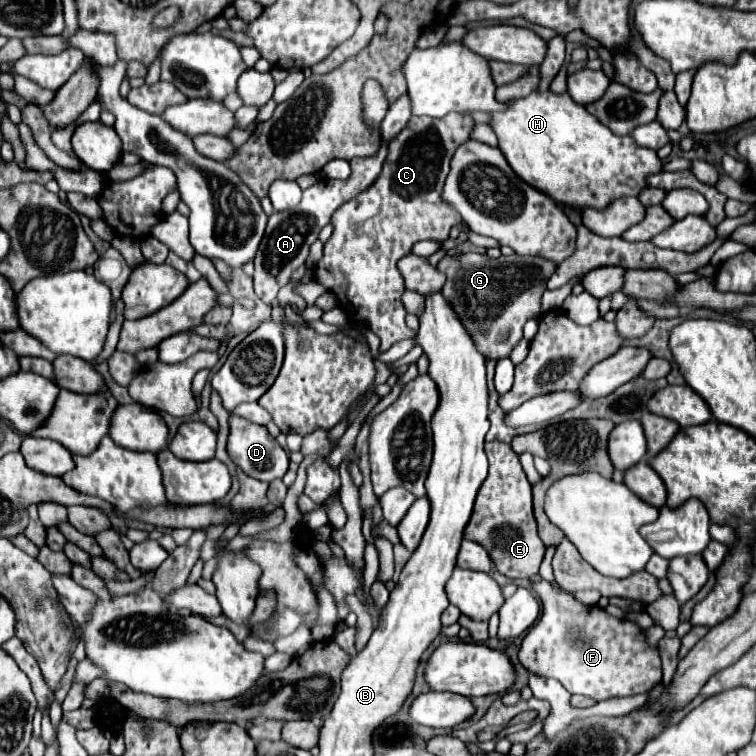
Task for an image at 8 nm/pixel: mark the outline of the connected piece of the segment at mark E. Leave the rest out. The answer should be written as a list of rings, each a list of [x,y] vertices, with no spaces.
[[[501,441],[485,443],[485,455],[489,459],[489,475],[477,493],[473,515],[463,531],[463,537],[485,547],[501,575],[509,579],[531,579],[537,575],[545,553],[545,545],[537,535],[537,523],[533,517],[531,483],[527,481],[511,445]]]

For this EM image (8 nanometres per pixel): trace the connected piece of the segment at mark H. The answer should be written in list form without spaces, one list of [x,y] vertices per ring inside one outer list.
[[[533,91],[531,95],[527,95],[527,97],[523,97],[523,99],[509,101],[507,105],[509,105],[509,109],[503,111],[503,113],[491,113],[491,127],[493,127],[493,131],[495,131],[497,137],[499,137],[499,149],[503,151],[503,155],[505,155],[507,163],[511,165],[511,169],[513,169],[525,183],[529,183],[529,185],[535,187],[537,191],[543,191],[545,195],[549,195],[555,203],[559,203],[559,205],[563,205],[563,207],[571,207],[571,209],[579,209],[579,211],[583,211],[583,209],[587,209],[587,207],[591,207],[591,209],[605,209],[605,207],[611,205],[611,201],[619,199],[619,197],[627,197],[627,195],[637,197],[639,191],[641,191],[643,187],[647,187],[647,177],[649,177],[649,175],[655,175],[655,173],[659,173],[659,171],[663,169],[663,165],[661,165],[661,161],[659,161],[659,157],[657,157],[657,153],[655,153],[653,149],[639,147],[633,137],[619,137],[619,135],[607,131],[607,127],[603,127],[603,123],[599,123],[599,119],[595,119],[595,115],[591,115],[583,105],[575,103],[567,93],[555,95],[555,93],[551,93],[551,91],[545,91],[545,93]]]

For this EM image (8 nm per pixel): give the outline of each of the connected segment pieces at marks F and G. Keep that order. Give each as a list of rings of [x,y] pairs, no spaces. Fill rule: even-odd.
[[[545,579],[531,583],[531,587],[543,603],[543,621],[535,623],[529,629],[519,649],[519,661],[525,665],[527,671],[539,677],[557,679],[569,693],[579,693],[595,701],[645,693],[651,691],[661,681],[659,647],[647,643],[645,631],[635,621],[617,619],[609,615],[605,609],[601,609],[599,605],[585,605],[577,601],[573,593],[565,589],[557,589]]]
[[[461,253],[461,255],[445,255],[437,269],[447,275],[447,283],[443,285],[443,297],[447,303],[451,303],[451,309],[459,315],[463,327],[467,327],[467,333],[471,335],[475,349],[491,361],[499,361],[503,357],[509,357],[513,347],[523,337],[523,325],[529,319],[537,319],[541,313],[541,295],[545,293],[547,279],[557,269],[555,263],[541,259],[541,257],[523,257],[523,255],[511,255],[511,257],[497,257],[491,259],[485,253]]]

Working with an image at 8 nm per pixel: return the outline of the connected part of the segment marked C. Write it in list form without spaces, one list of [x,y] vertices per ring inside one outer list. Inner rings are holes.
[[[451,113],[443,119],[413,115],[405,129],[391,139],[379,179],[363,195],[347,201],[331,219],[335,229],[325,243],[313,279],[333,291],[343,309],[345,301],[349,303],[355,319],[361,317],[361,323],[381,339],[381,353],[399,339],[415,337],[405,325],[407,313],[401,303],[405,285],[397,261],[409,255],[417,241],[445,241],[449,229],[461,223],[459,213],[443,203],[441,191],[449,173],[449,161],[455,149],[471,139],[473,127],[471,113]]]

